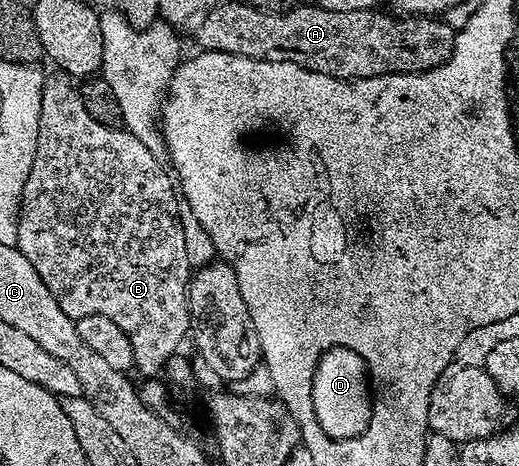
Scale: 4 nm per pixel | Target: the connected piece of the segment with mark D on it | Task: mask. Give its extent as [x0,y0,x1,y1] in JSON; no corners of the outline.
[312,347,372,439]

